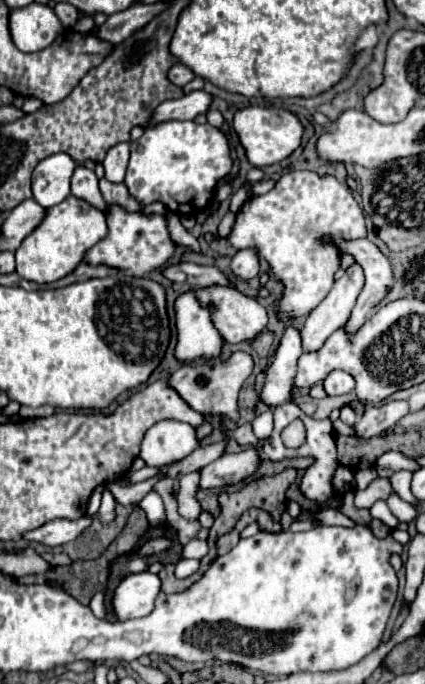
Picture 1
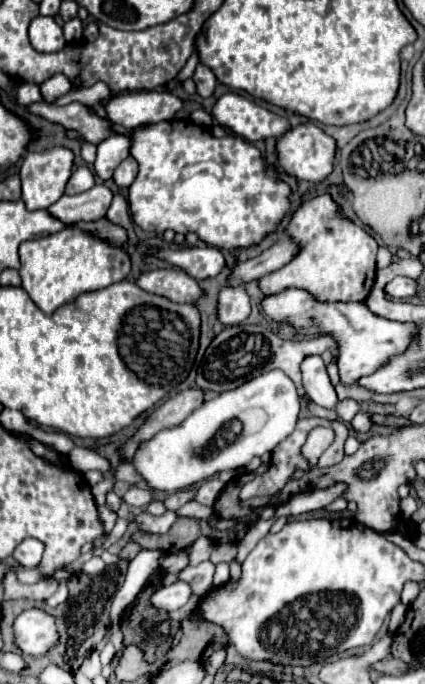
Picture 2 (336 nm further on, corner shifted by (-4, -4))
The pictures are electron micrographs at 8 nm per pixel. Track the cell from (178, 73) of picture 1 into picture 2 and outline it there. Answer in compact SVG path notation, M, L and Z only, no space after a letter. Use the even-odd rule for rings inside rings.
M197 64L195 68L195 74L193 74L193 80L195 80L195 86L197 86L197 94L203 96L203 98L209 98L215 90L215 84L217 84L217 78L215 74L203 66L203 64Z

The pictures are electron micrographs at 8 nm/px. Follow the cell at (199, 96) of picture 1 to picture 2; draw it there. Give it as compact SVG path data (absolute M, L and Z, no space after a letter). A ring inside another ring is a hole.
M113 134L107 136L97 144L97 160L95 160L95 172L99 178L109 180L113 176L113 170L131 156L131 136L125 134Z

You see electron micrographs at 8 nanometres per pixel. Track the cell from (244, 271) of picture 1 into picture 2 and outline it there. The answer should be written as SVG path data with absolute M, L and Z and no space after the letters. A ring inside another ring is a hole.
M225 286L219 292L219 320L227 326L241 324L251 312L251 300L245 286Z

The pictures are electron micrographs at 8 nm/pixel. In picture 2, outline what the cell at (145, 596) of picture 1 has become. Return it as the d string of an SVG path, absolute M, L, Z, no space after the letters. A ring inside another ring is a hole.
M175 582L171 586L163 586L163 588L155 590L151 596L151 604L157 610L173 612L173 610L179 610L181 606L185 606L189 598L191 598L189 586L185 582Z

